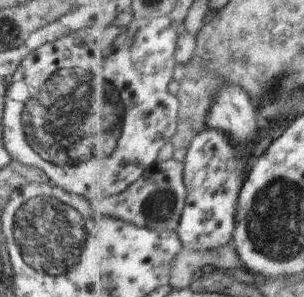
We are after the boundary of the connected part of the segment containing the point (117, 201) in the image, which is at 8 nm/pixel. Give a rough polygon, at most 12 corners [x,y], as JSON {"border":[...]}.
{"border":[[185,161],[159,163],[97,215],[177,232],[188,203]]}

